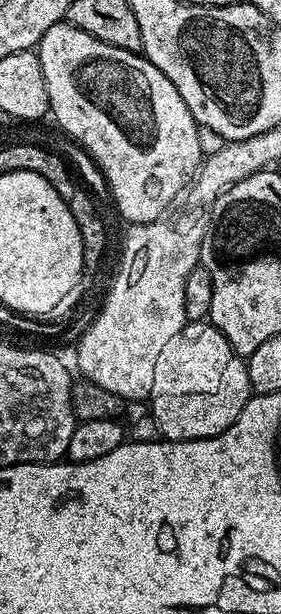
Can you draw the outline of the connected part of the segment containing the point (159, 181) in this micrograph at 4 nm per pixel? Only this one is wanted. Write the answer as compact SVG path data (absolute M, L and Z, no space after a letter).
M67 22L55 24L50 26L50 30L46 30L46 34L38 45L38 55L42 74L46 78L46 94L48 95L51 119L54 118L60 123L58 128L61 133L76 141L91 156L93 163L104 176L110 200L116 203L117 210L128 219L129 225L148 224L152 220L161 219L167 213L164 211L171 206L172 199L176 195L177 199L185 191L186 185L195 176L196 169L202 163L202 153L199 148L199 127L196 119L190 114L186 102L182 102L182 94L178 94L174 82L170 82L170 78L166 78L166 74L162 74L162 70L158 70L158 66L154 66L154 62L150 62L148 57L140 52L131 52L130 50L122 50L118 46L110 46L106 42L94 38L94 34L86 34L86 30L78 30Z

